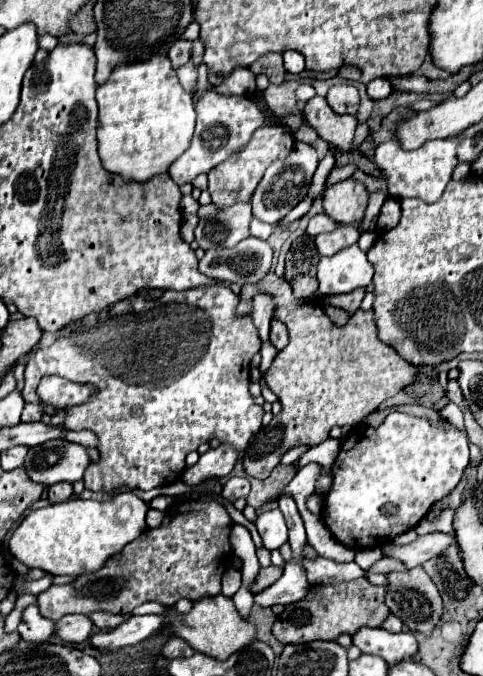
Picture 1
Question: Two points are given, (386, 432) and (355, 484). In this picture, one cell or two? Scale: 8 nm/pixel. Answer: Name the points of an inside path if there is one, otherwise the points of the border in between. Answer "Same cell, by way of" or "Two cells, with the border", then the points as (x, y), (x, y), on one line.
Same cell, by way of (368, 454)

